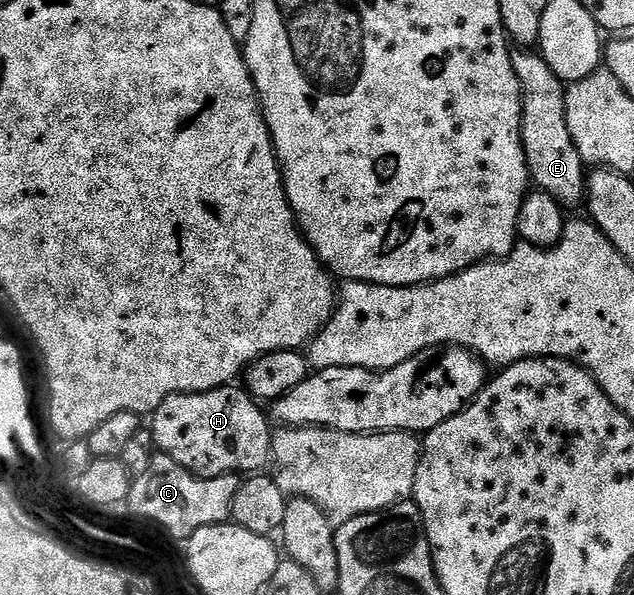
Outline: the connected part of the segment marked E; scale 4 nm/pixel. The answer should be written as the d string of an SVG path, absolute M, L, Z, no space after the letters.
M513 52L512 62L522 91L522 147L531 184L539 192L552 196L565 210L571 211L575 205L583 206L588 179L582 155L578 155L578 147L574 147L574 139L570 139L570 127L566 127L566 85L539 52Z

